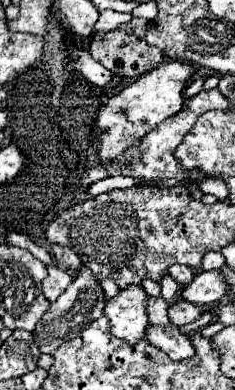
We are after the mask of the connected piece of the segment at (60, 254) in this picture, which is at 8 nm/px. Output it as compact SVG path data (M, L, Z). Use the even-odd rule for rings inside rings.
M53 244L51 246L51 254L53 254L53 258L55 258L55 264L59 266L59 268L67 268L69 272L77 272L83 264L81 264L81 260L77 258L77 254L71 250L71 248L67 248L67 246L57 246L57 244Z

